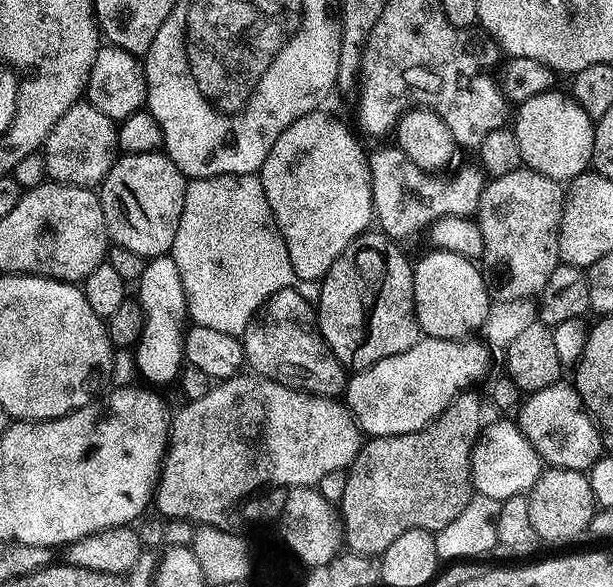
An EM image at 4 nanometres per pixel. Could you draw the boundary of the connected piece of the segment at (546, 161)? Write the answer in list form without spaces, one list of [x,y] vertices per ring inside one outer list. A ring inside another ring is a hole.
[[[558,91],[540,93],[516,106],[517,118],[511,128],[519,145],[519,155],[524,168],[533,169],[539,175],[568,183],[590,168],[593,159],[594,118],[579,107],[571,96]]]

